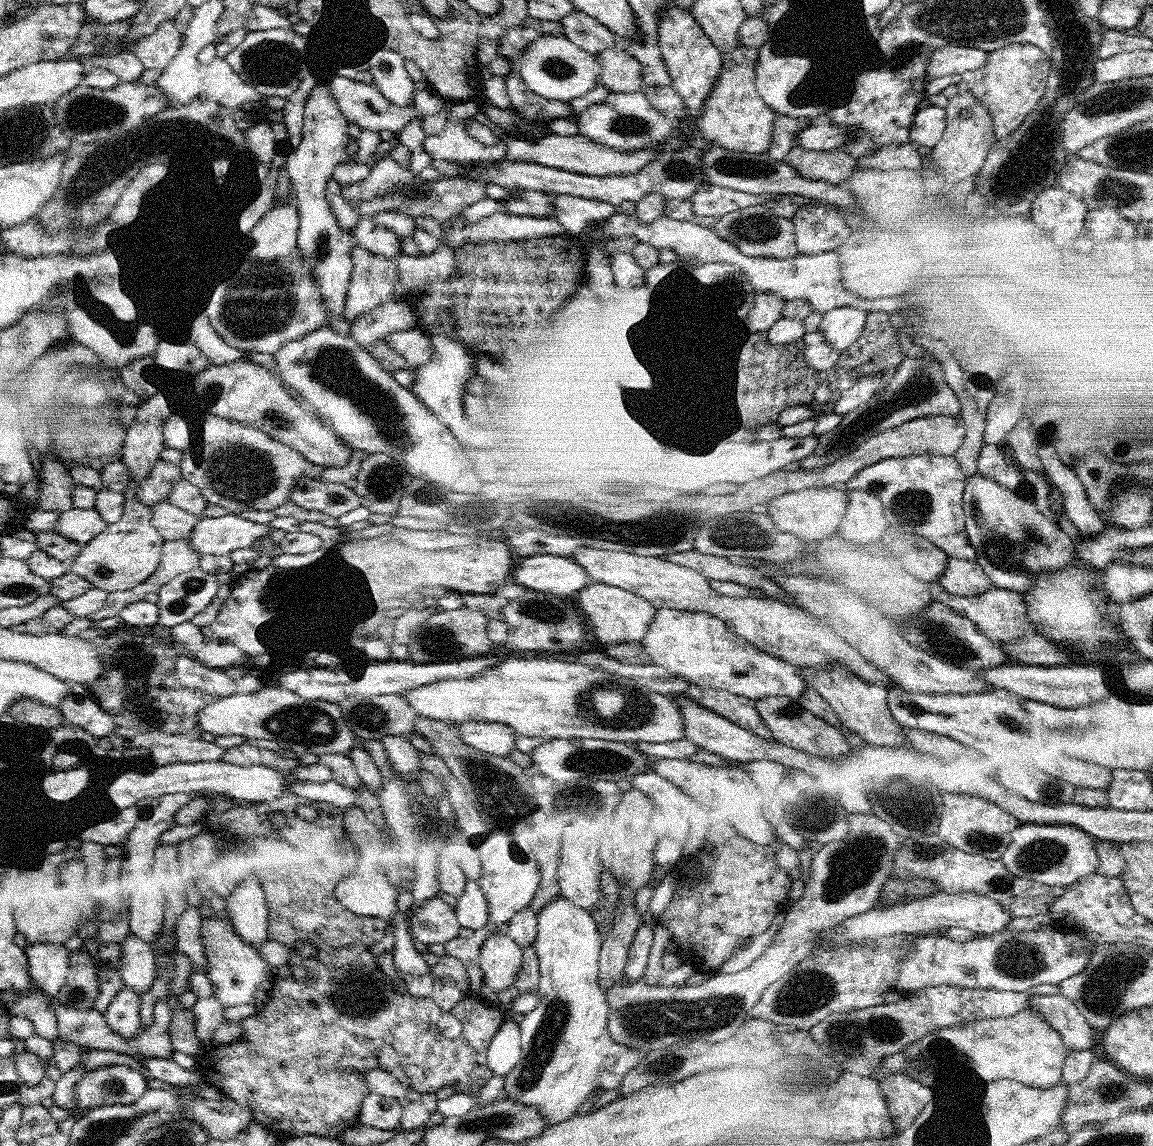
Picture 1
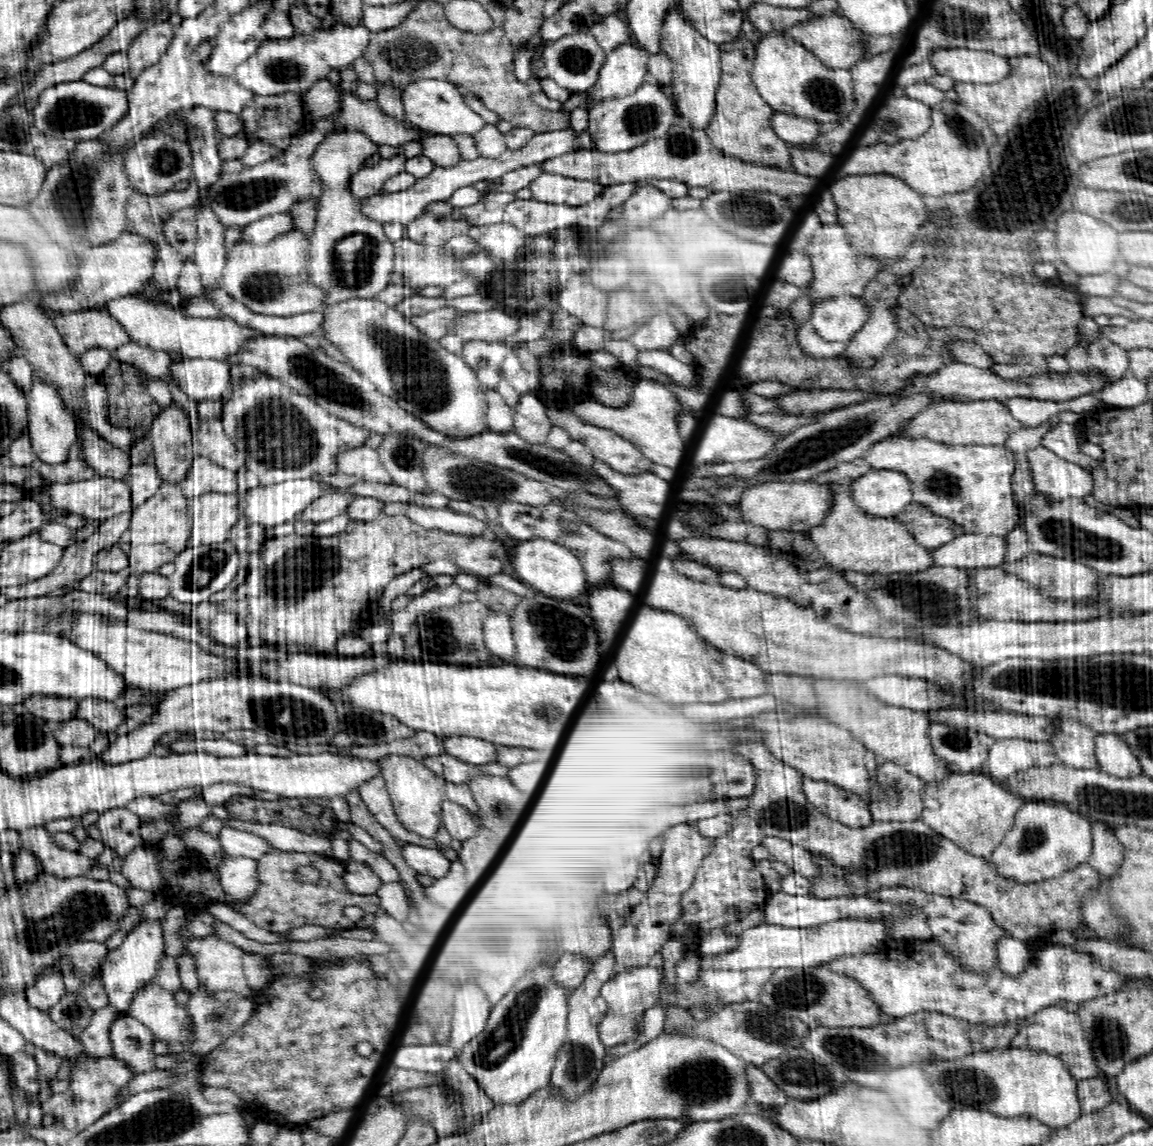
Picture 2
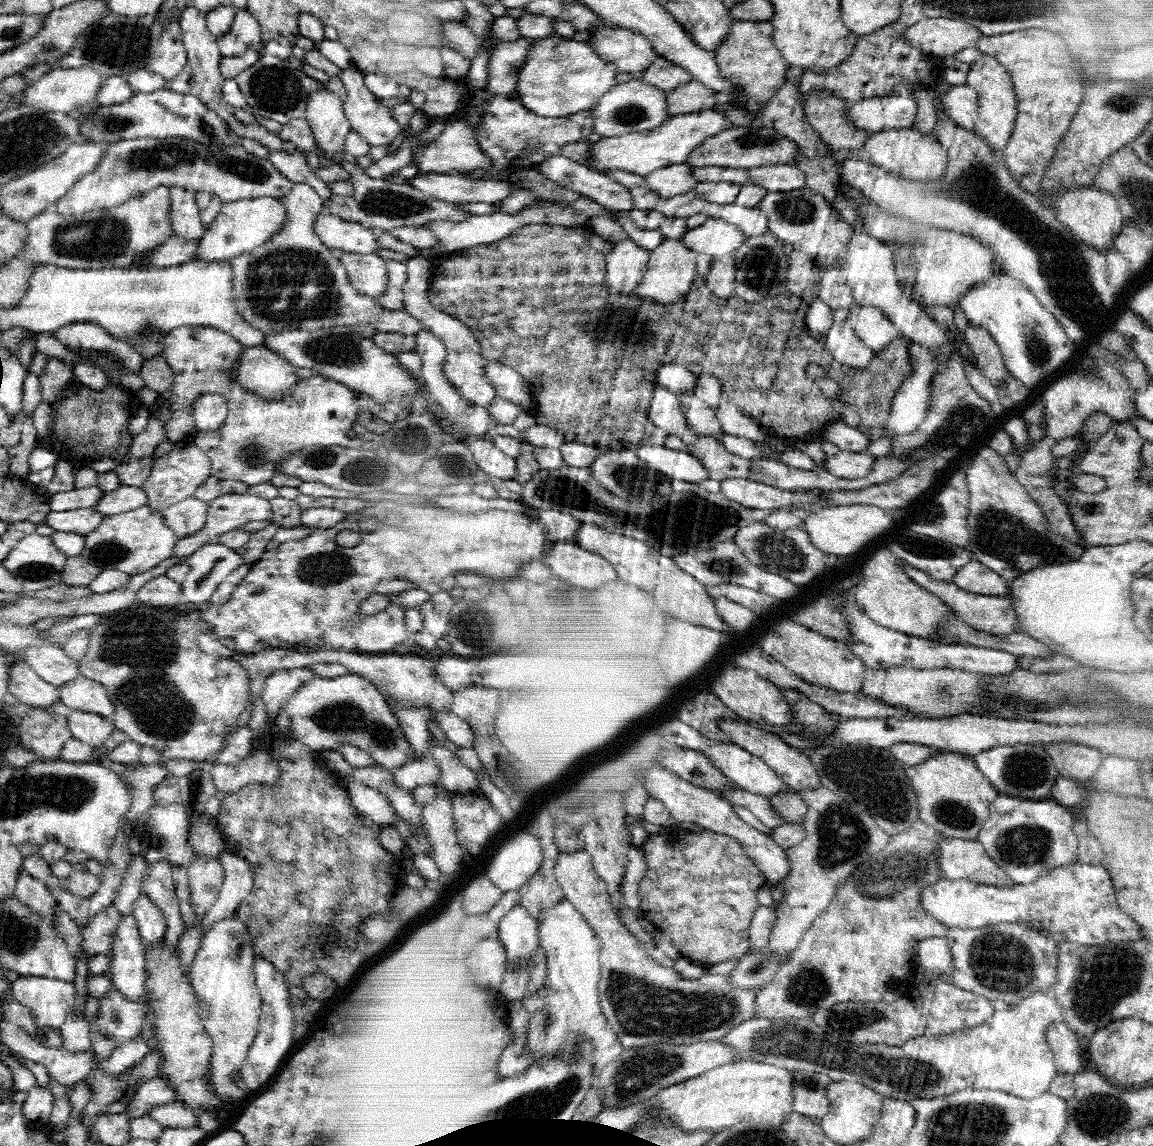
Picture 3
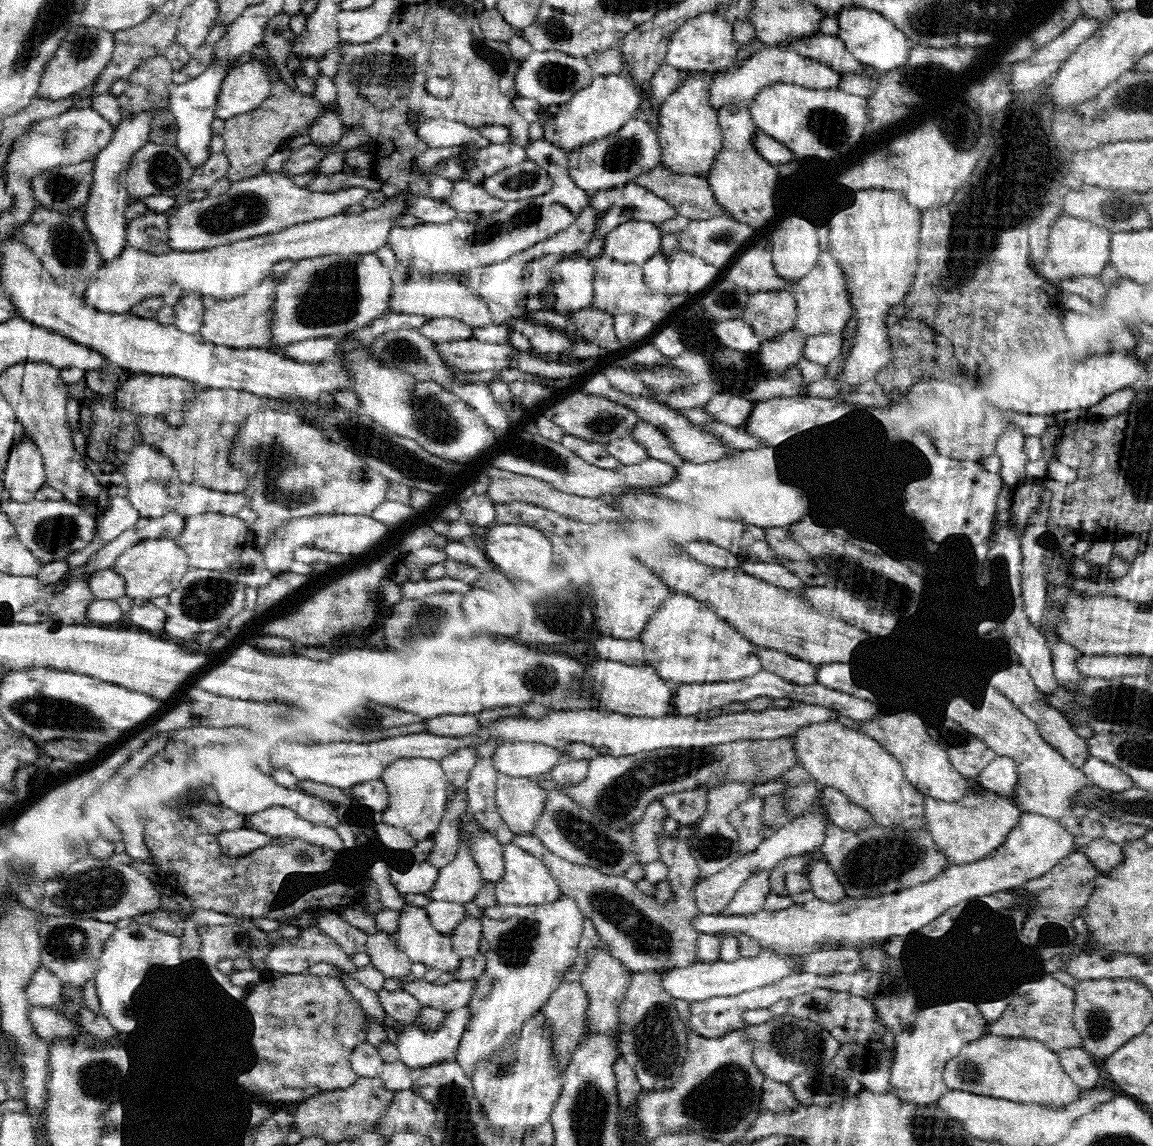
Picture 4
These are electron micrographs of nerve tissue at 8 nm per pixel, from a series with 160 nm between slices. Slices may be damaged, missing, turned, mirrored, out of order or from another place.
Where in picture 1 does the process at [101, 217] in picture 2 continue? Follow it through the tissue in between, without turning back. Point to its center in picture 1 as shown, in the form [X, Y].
[204, 134]

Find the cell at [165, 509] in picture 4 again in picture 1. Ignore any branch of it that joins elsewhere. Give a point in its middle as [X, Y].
[245, 393]

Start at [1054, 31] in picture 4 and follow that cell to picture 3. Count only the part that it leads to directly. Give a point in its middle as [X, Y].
[1049, 89]

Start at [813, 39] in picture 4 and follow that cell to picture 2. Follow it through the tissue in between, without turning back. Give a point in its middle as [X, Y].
[765, 18]

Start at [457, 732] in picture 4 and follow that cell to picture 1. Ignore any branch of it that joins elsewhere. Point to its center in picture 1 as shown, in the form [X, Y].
[489, 737]

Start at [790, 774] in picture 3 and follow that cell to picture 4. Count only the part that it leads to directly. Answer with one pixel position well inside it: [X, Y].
[847, 815]

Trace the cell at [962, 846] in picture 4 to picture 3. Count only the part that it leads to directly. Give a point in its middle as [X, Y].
[952, 794]

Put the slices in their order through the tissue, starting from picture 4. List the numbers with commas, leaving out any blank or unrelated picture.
4, 2, 1, 3

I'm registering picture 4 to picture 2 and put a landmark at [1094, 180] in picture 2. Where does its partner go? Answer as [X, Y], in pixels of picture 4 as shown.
[1080, 169]

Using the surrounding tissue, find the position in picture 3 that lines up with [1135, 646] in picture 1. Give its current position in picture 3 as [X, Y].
[1131, 632]

